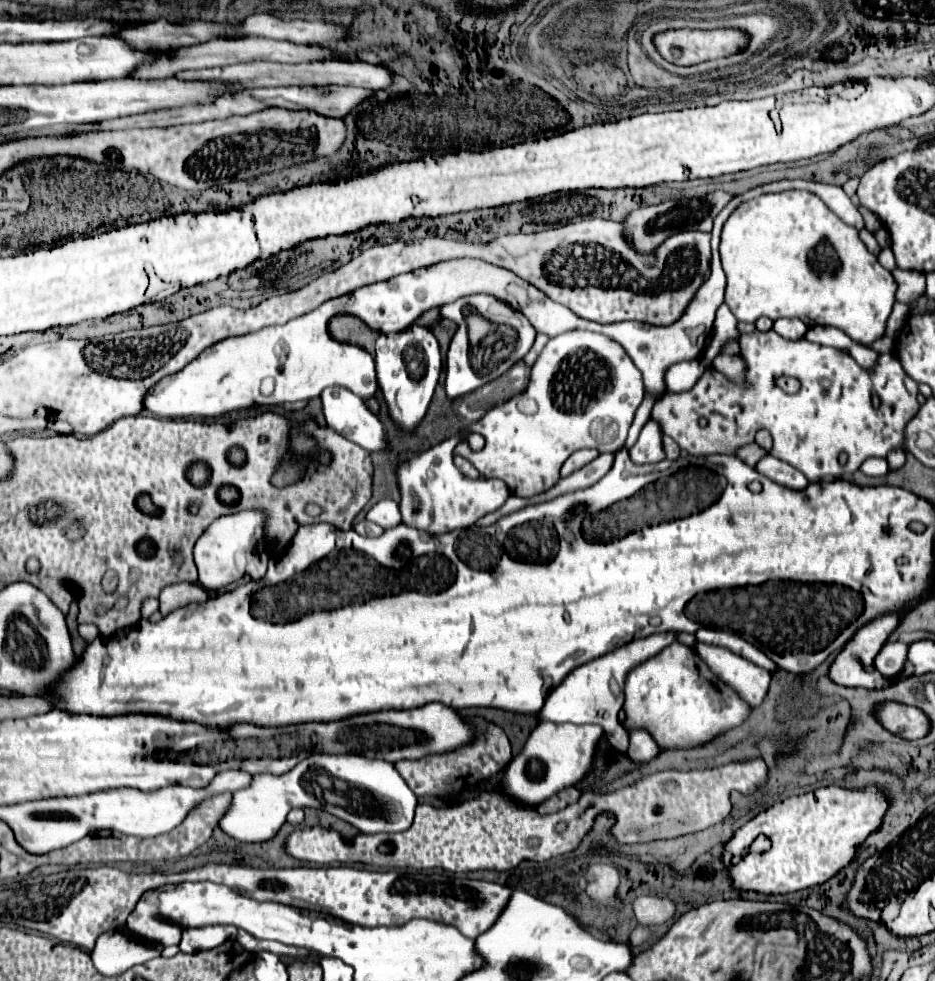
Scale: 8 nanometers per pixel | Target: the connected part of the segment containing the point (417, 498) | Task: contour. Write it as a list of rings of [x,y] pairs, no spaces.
[[[453,436],[431,450],[411,458],[405,464],[399,464],[399,488],[401,488],[401,514],[403,522],[409,522],[409,526],[417,526],[419,530],[429,530],[431,534],[443,534],[457,528],[469,528],[473,526],[481,516],[501,508],[505,500],[509,498],[509,488],[501,480],[487,480],[477,478],[469,480],[465,478],[455,466],[453,466],[453,448],[457,442],[453,442]]]

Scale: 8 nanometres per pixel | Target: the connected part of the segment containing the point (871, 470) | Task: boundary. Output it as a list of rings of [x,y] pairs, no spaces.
[[[873,456],[873,458],[867,458],[867,460],[861,464],[859,470],[861,470],[863,474],[867,474],[867,476],[883,476],[883,474],[887,474],[889,464],[887,464],[885,458]]]

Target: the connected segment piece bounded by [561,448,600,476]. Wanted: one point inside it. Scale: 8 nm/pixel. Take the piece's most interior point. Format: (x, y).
(581, 457)

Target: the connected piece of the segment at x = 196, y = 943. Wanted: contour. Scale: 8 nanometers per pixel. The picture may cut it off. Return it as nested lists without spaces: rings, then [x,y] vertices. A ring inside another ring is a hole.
[[[207,926],[207,928],[189,928],[183,930],[183,940],[179,944],[181,952],[195,954],[201,950],[217,948],[225,940],[237,938],[237,928],[233,926]]]

